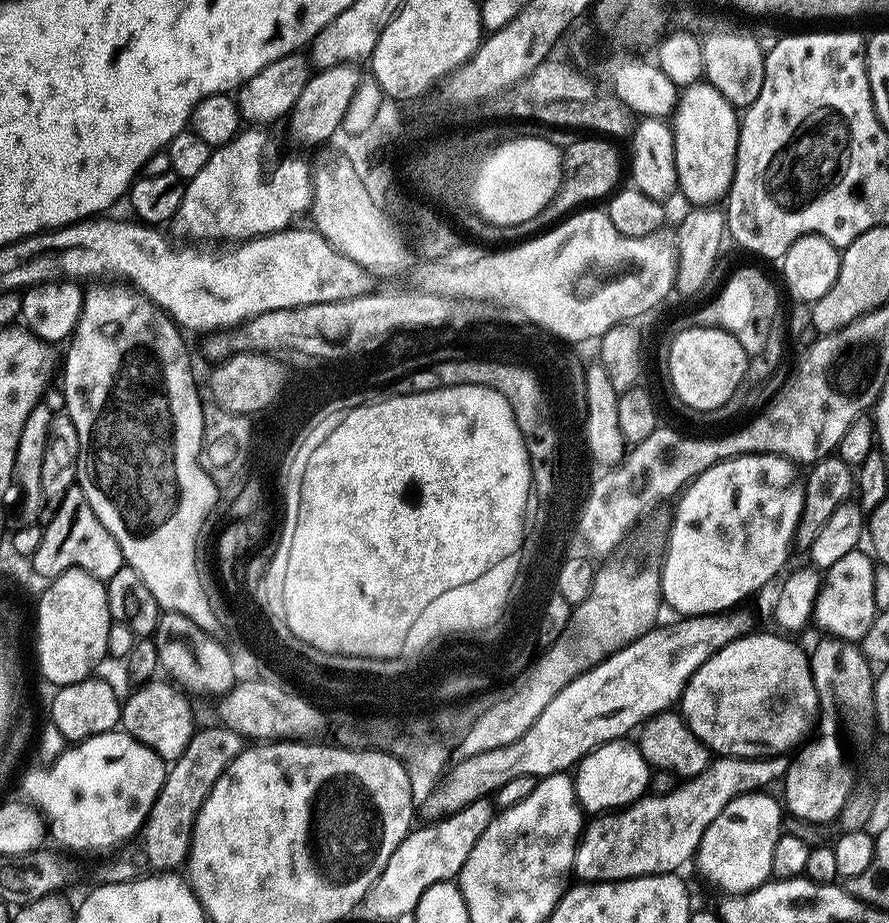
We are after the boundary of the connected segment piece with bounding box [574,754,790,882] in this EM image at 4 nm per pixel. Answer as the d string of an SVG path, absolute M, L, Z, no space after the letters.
M773 754L767 758L749 758L747 756L721 756L709 759L707 767L701 769L696 776L689 776L683 782L677 783L671 792L661 796L645 795L628 805L623 810L613 810L600 814L596 820L583 829L576 845L575 875L580 878L591 878L596 882L606 880L631 880L634 876L654 876L657 874L672 874L684 863L693 859L694 853L700 847L702 834L722 814L722 810L735 796L743 796L749 792L767 789L767 784L779 781L788 772L789 757L784 754Z

